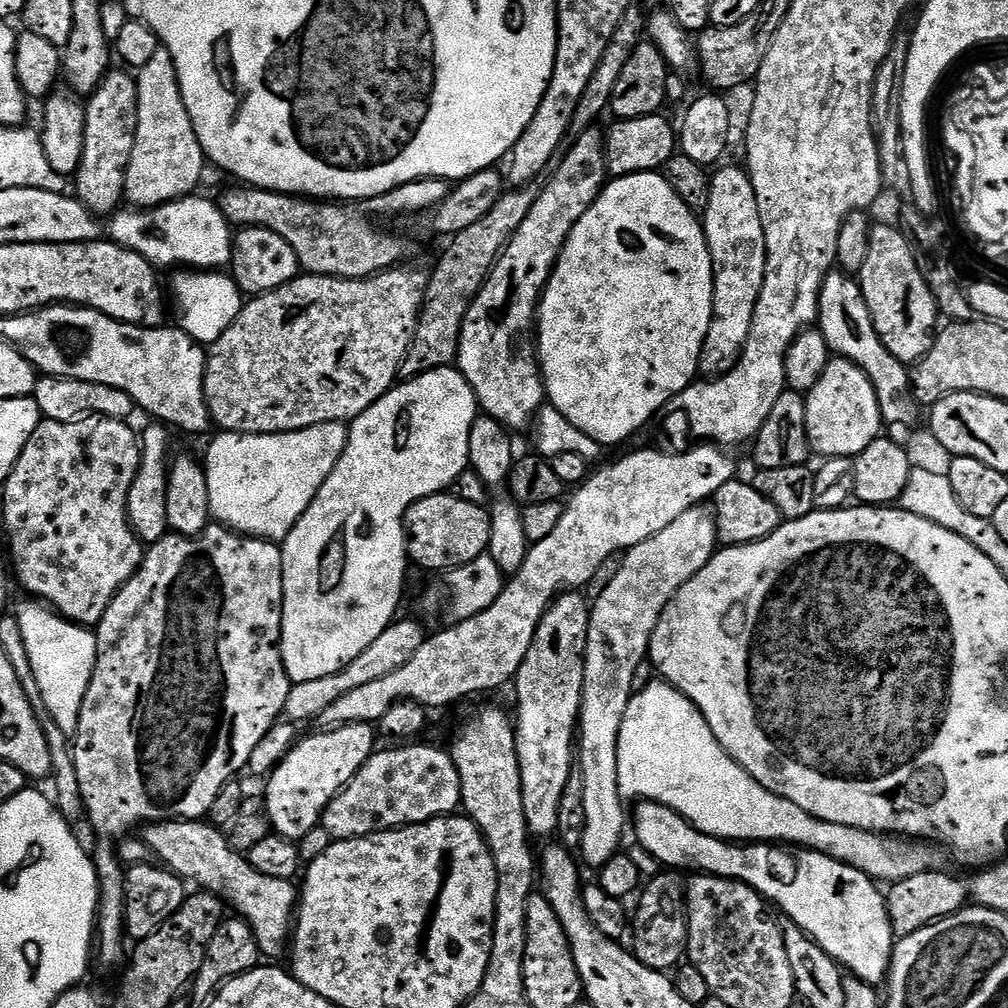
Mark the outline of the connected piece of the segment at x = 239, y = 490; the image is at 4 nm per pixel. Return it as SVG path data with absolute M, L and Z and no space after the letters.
M319 424L318 426L310 426L303 428L297 432L275 432L274 434L266 434L265 436L250 436L238 432L221 431L220 437L213 442L208 448L208 457L203 457L202 463L205 472L208 473L208 489L210 490L210 510L213 517L224 527L239 532L245 536L255 536L262 540L271 540L273 542L282 542L290 534L290 530L294 530L294 526L298 522L298 518L302 518L302 514L306 514L306 510L310 506L310 502L318 494L318 490L326 482L326 478L334 470L334 466L338 462L338 458L342 454L342 450L348 444L348 428L344 424Z

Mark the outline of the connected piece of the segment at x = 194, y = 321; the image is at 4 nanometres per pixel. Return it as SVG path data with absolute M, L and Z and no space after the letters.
M180 270L176 274L177 276L172 280L172 296L170 292L170 300L171 303L172 300L176 303L176 312L180 315L178 327L201 346L215 344L216 340L222 338L225 330L236 320L236 316L241 310L242 293L240 287L236 285L231 275L220 270Z

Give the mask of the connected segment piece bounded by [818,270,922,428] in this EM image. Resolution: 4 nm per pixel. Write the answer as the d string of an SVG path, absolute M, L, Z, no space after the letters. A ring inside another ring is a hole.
M833 270L824 278L820 288L818 330L837 357L854 362L863 370L866 378L870 378L878 394L880 419L887 427L889 424L892 428L912 428L919 422L922 406L912 391L909 369L898 362L898 358L894 358L886 346L882 346L882 338L878 338L878 330L874 330L874 322L859 283L843 270Z

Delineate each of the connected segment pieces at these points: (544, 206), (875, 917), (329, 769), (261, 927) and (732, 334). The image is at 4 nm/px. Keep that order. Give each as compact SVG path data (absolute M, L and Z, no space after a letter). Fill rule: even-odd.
M599 127L581 132L575 137L576 142L567 149L568 154L559 161L556 173L545 183L538 202L534 202L534 210L526 214L526 222L518 226L514 238L504 248L504 253L497 260L488 281L480 287L480 292L472 299L464 325L460 331L460 348L456 352L455 363L459 372L464 375L464 383L476 395L481 404L483 415L493 418L509 430L533 427L539 417L541 408L546 404L544 377L540 374L540 358L538 355L538 309L540 297L544 295L544 287L552 277L552 271L568 240L574 226L590 210L600 193L604 191L608 162L606 159L606 136Z
M642 800L636 808L636 840L653 856L654 859L668 870L679 870L684 874L703 874L717 876L727 880L740 880L750 886L759 896L764 897L769 905L777 904L788 915L791 923L797 924L803 932L830 958L862 982L880 986L887 981L888 967L892 964L894 937L888 906L883 891L879 892L877 881L867 876L862 870L854 870L833 856L811 850L801 851L800 857L791 856L780 846L768 842L733 842L719 840L716 836L698 830L686 818L679 816L670 806L659 804L653 800Z
M341 724L331 730L319 730L300 740L272 772L262 799L272 817L272 832L299 842L310 830L321 827L326 806L351 782L354 774L377 751L378 732L370 724Z
M166 820L147 825L143 832L145 846L163 867L185 881L193 880L201 889L219 890L223 899L240 911L237 913L254 930L258 946L265 957L280 956L283 952L285 955L298 911L298 888L293 881L270 878L254 870L247 858L233 850L229 837L211 822Z
M743 167L723 168L712 176L710 202L702 213L714 274L712 321L700 355L699 375L704 378L724 376L740 361L748 345L758 294L762 294L762 282L766 278L766 234L762 230L752 180Z

